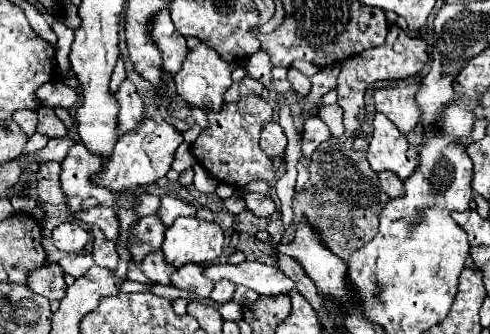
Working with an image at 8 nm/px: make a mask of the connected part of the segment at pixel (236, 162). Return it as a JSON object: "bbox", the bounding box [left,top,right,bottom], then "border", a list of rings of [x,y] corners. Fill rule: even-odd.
{"bbox":[191,95,277,187],"border":[[[243,95],[241,99],[237,99],[237,103],[223,103],[221,111],[207,111],[207,121],[209,121],[209,125],[191,143],[191,153],[195,155],[199,165],[203,165],[211,173],[211,177],[215,177],[221,183],[233,185],[233,187],[245,187],[251,181],[259,181],[259,179],[271,181],[277,175],[277,171],[271,167],[271,159],[259,147],[261,125],[265,121],[271,121],[271,105],[263,97]]]}

